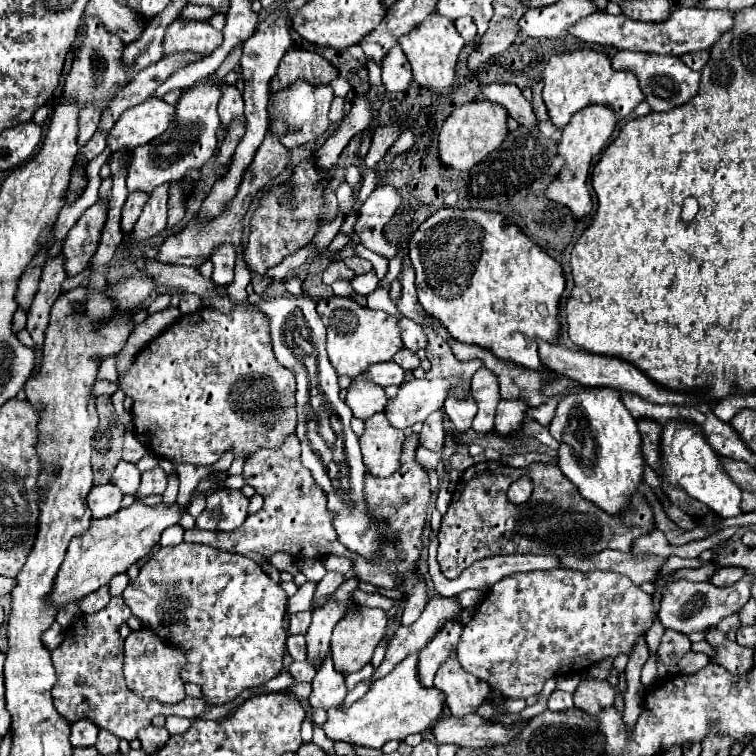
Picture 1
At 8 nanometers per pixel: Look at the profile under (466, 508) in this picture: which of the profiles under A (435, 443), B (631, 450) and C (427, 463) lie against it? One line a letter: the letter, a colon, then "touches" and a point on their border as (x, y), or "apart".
A: apart
B: touches (590, 500)
C: apart

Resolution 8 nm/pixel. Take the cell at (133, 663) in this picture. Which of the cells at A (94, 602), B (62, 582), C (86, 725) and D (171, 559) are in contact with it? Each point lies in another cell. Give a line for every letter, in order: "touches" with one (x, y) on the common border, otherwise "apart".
A: apart
B: apart
C: apart
D: touches (176, 645)

